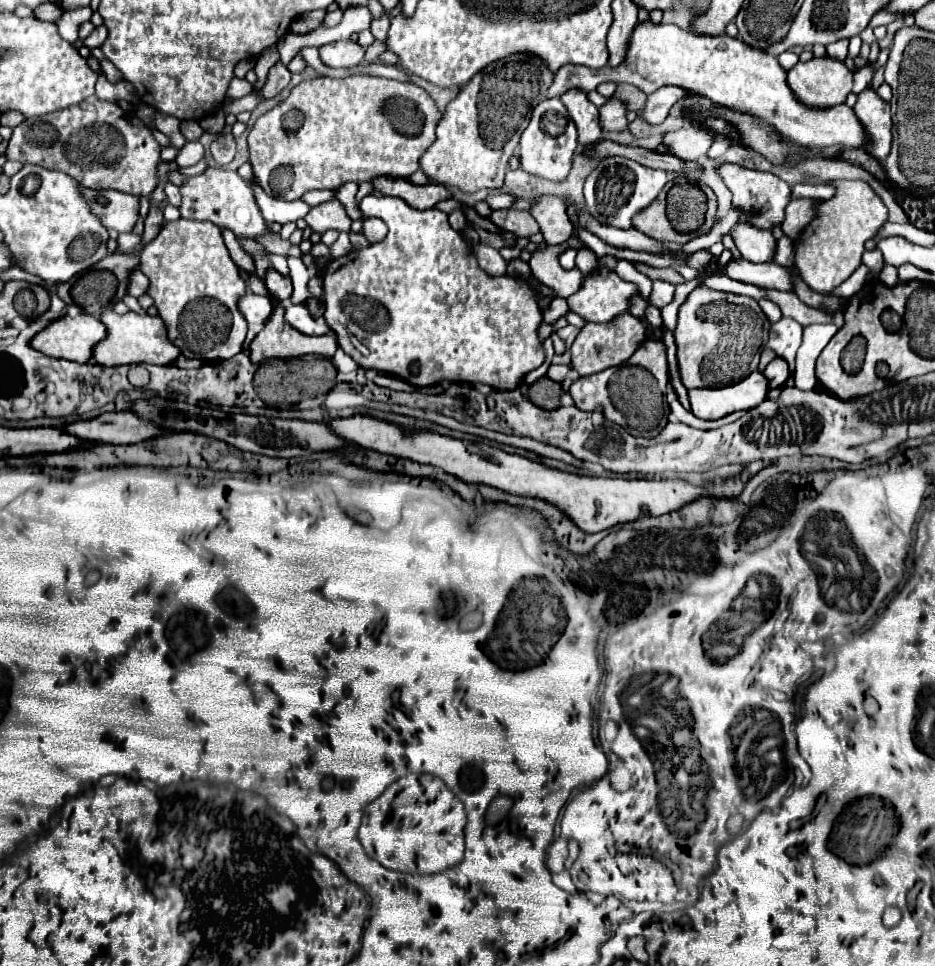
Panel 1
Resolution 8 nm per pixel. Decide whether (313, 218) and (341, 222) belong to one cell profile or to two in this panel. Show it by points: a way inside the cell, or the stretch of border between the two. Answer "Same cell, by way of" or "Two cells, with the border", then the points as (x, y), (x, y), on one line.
Same cell, by way of (327, 221)

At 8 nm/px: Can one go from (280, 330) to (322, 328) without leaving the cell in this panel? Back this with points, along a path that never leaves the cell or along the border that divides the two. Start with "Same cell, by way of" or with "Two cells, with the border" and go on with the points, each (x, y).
Two cells, with the border (285, 305), (285, 320), (288, 323), (290, 323), (292, 327), (298, 329), (300, 333), (311, 336), (320, 336), (328, 334)

